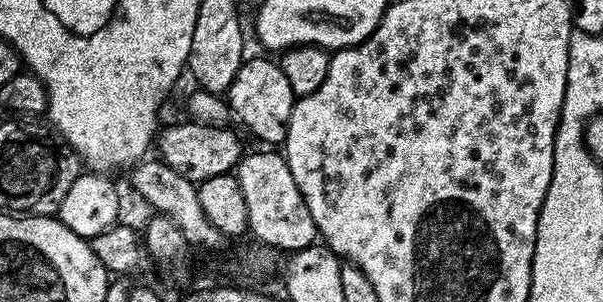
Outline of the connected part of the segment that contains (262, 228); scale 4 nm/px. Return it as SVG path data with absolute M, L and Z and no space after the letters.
M260 148L257 154L245 153L234 171L242 196L246 200L248 228L257 243L272 247L277 252L304 250L317 241L318 231L306 200L294 184L294 172L290 172L283 153L272 148Z

